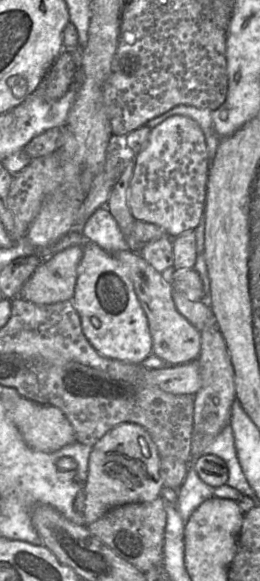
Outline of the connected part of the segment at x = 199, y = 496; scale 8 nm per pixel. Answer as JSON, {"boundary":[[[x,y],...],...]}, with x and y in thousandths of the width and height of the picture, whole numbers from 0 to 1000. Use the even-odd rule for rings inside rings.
{"boundary":[[[750,799],[719,800],[712,824],[681,842],[627,836],[615,847],[627,857],[677,869],[708,905],[742,880],[800,857],[819,854],[912,862],[931,850],[873,831],[823,840],[785,831],[746,806]]]}

